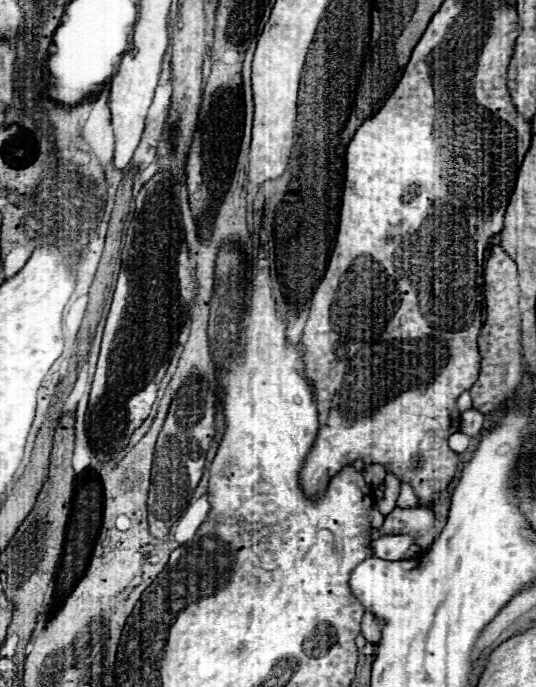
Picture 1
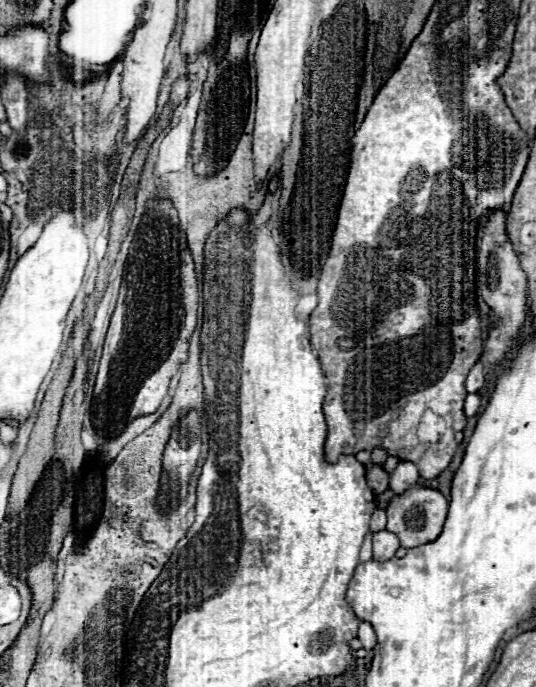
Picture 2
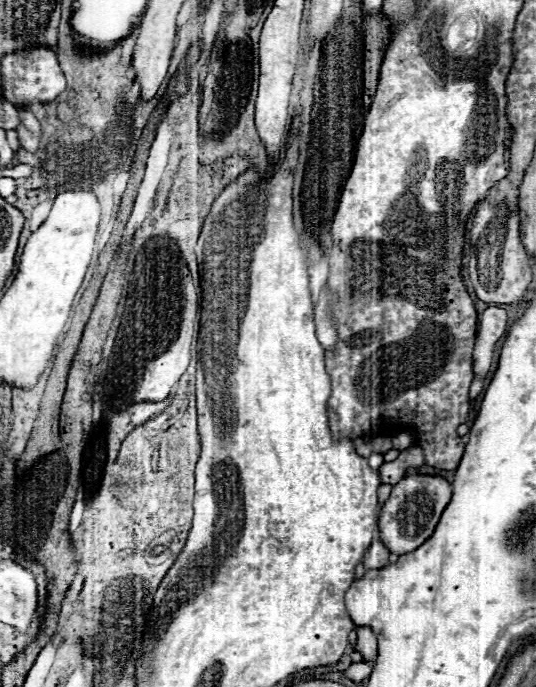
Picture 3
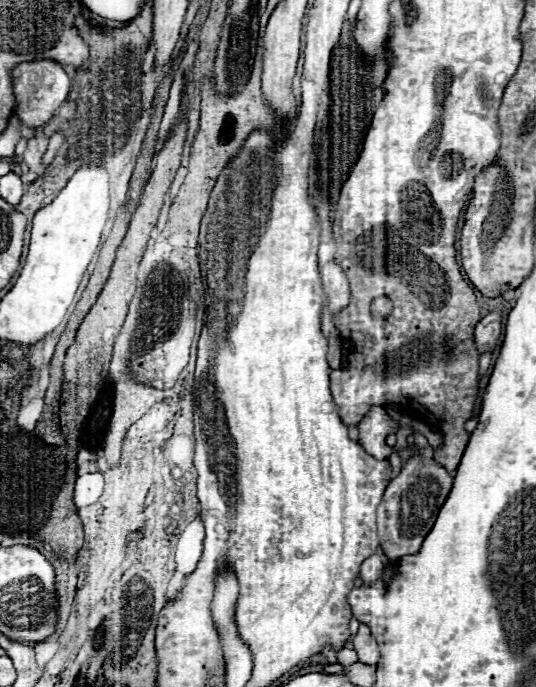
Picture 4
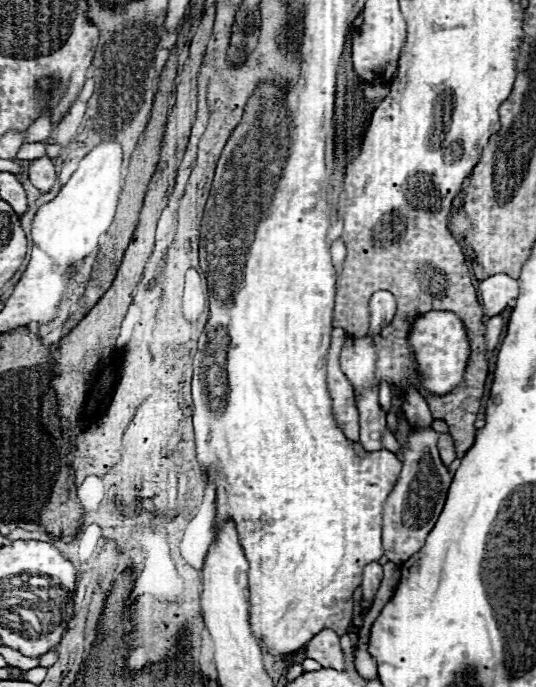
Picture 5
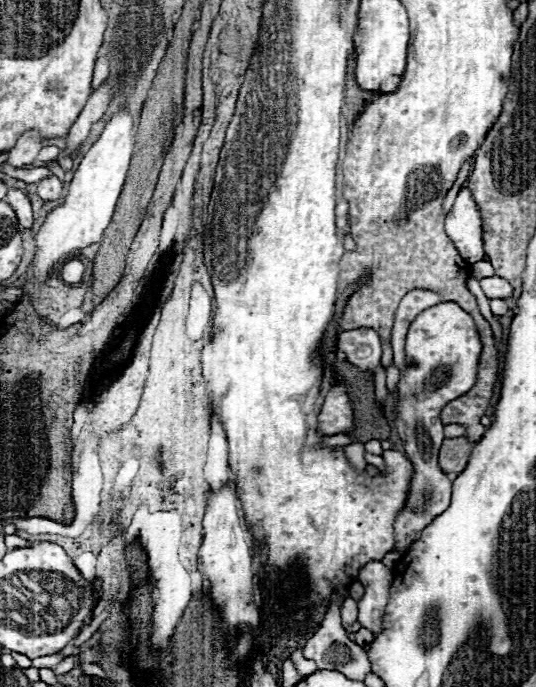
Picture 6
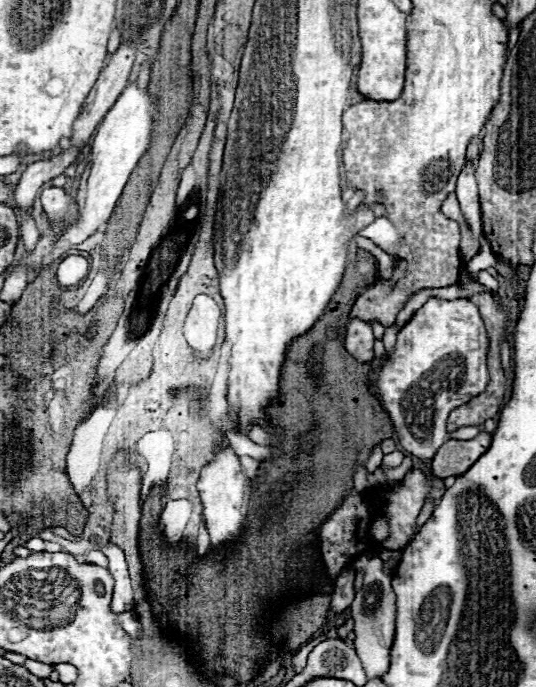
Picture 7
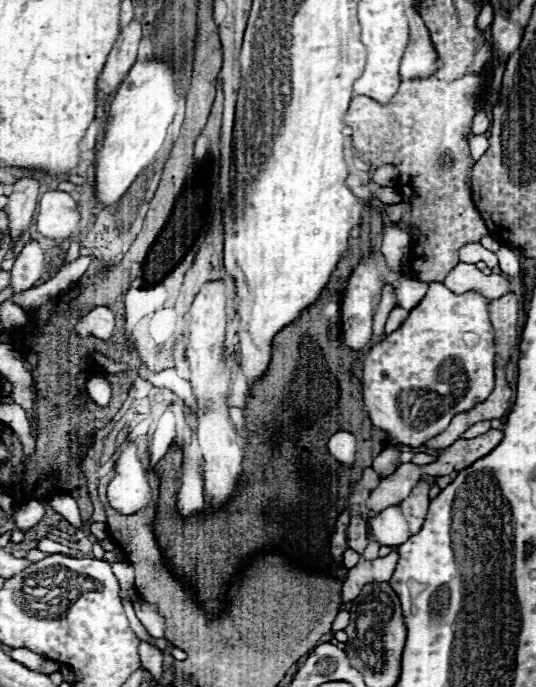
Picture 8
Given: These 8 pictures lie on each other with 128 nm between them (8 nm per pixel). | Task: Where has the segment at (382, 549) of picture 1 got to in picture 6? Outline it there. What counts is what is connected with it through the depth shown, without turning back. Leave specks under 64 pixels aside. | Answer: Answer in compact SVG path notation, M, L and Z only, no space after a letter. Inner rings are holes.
M368 562L358 576L358 582L366 590L358 604L358 622L362 624L362 628L372 630L374 636L382 630L382 616L390 596L392 578L392 570L382 562Z

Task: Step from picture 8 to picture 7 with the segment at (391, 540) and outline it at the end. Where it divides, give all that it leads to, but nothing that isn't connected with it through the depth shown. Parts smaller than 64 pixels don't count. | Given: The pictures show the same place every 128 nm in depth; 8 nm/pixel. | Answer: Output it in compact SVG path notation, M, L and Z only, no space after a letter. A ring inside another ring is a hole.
M376 520L374 524L372 524L372 530L370 530L370 536L374 538L374 540L384 540L386 536L388 536L388 524L386 524L386 520Z

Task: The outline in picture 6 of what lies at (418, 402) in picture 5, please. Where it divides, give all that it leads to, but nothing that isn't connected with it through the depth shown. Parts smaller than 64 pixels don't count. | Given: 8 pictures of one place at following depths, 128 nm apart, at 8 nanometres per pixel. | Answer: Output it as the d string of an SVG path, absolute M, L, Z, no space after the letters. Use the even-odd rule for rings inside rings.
M412 290L408 292L396 312L396 320L394 320L394 328L392 328L392 350L394 350L394 366L398 370L406 370L406 354L404 354L404 340L406 340L406 332L412 324L412 320L426 308L434 306L442 302L438 294L428 292L428 290Z

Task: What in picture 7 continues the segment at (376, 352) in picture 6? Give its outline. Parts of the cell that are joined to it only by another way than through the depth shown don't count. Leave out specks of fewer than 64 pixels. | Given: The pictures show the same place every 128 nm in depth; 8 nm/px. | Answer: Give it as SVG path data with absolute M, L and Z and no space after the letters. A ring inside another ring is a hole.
M362 320L350 322L348 330L346 330L344 346L346 346L348 354L352 354L356 360L362 360L362 362L374 360L374 334L372 334L372 328Z

